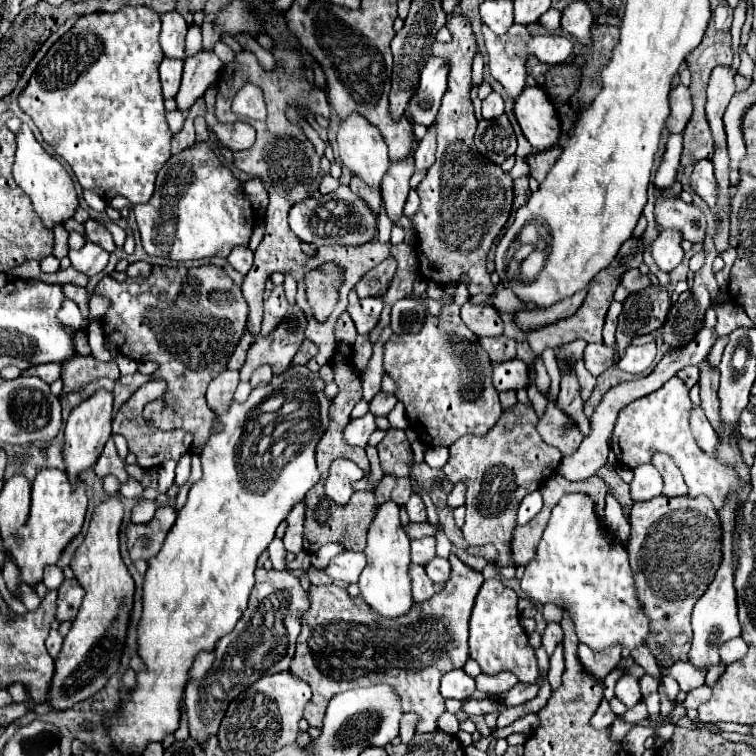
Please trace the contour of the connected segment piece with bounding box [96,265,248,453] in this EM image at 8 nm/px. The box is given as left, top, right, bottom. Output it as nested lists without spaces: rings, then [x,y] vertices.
[[[206,265],[206,267],[152,267],[150,277],[128,277],[126,281],[116,281],[112,277],[104,277],[96,285],[96,293],[108,297],[112,301],[110,309],[102,317],[102,329],[108,343],[114,343],[118,351],[138,363],[154,361],[158,363],[156,373],[150,375],[152,381],[162,379],[166,381],[166,393],[146,405],[144,417],[150,425],[170,431],[170,429],[184,429],[194,435],[192,447],[200,453],[210,433],[216,433],[218,427],[214,425],[216,413],[206,405],[206,387],[208,383],[218,377],[224,369],[228,359],[232,357],[238,339],[246,333],[248,321],[248,305],[242,295],[242,289],[226,275],[222,267]]]

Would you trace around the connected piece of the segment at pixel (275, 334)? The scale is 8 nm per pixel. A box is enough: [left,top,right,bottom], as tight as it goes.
[240,307,306,381]

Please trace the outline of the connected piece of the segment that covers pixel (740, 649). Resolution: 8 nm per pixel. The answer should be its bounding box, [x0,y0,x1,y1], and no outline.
[720,636,748,665]

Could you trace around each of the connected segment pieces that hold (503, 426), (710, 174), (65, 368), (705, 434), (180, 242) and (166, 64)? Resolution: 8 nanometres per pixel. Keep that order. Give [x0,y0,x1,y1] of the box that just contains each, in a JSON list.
[[444,403,562,579],[692,159,716,213],[62,353,120,397],[690,405,716,457],[110,143,254,259],[160,57,184,99]]

